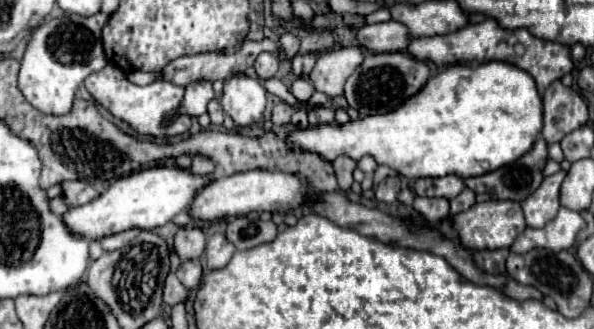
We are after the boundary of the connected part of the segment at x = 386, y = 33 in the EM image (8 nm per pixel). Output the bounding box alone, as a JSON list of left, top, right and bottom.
[357,21,411,53]

